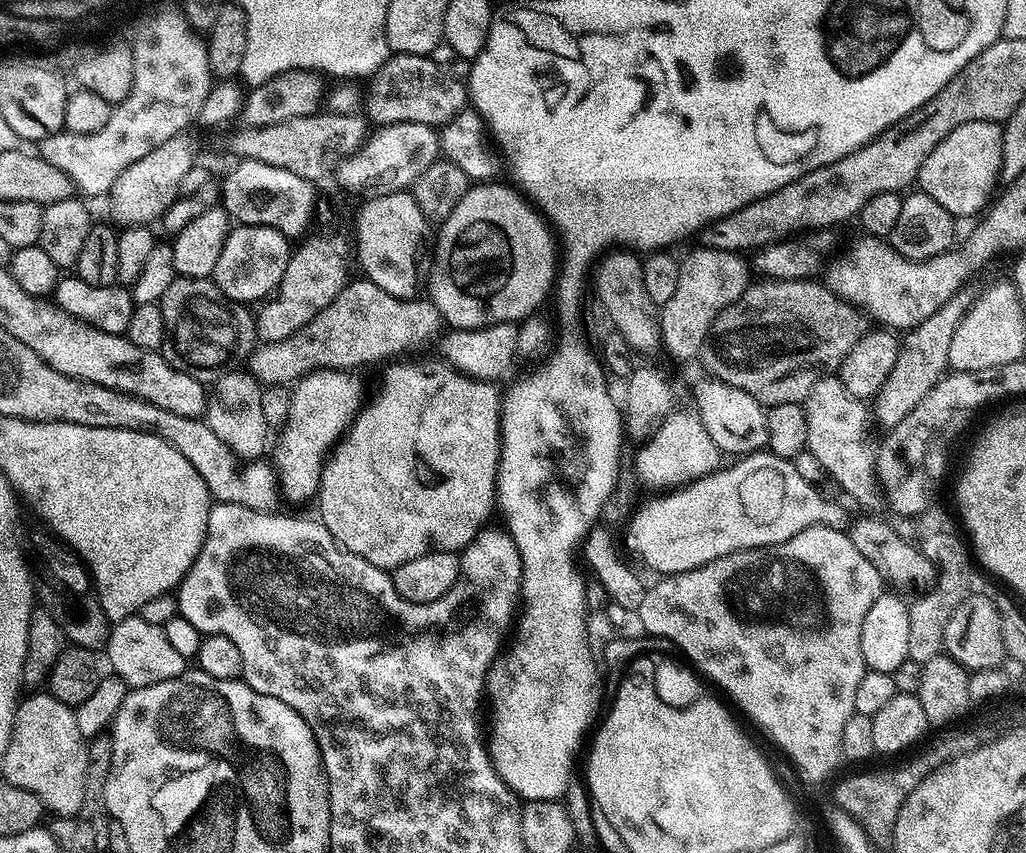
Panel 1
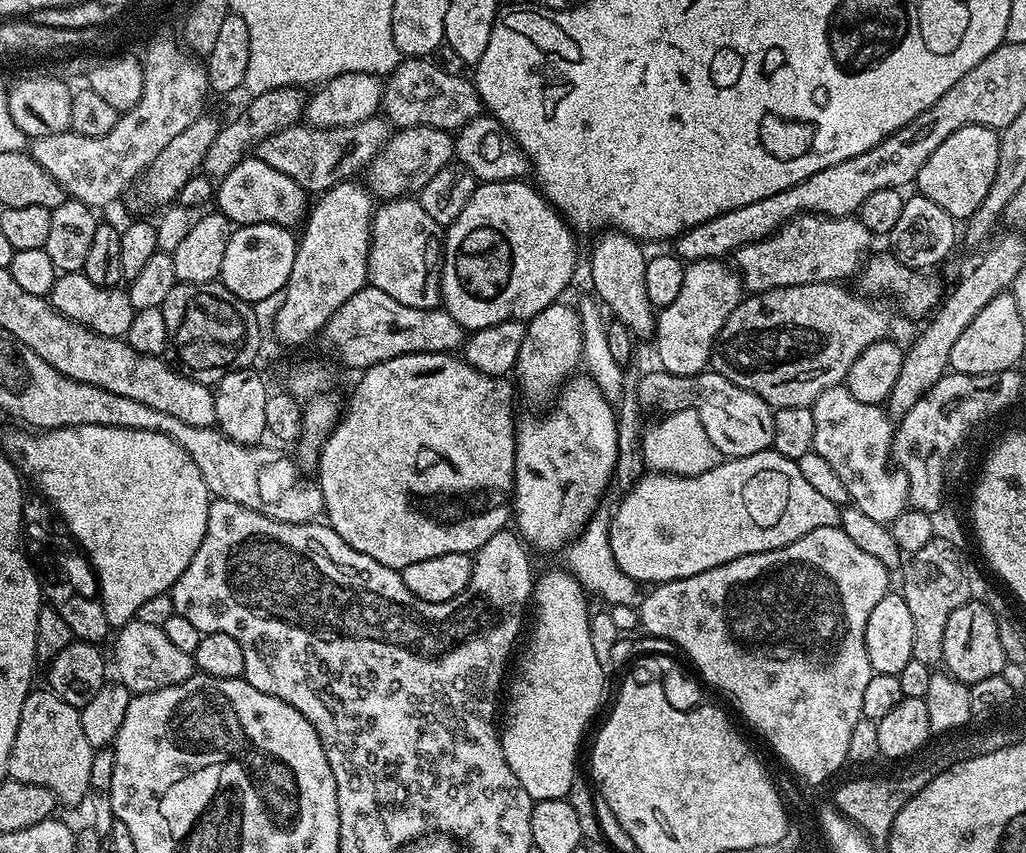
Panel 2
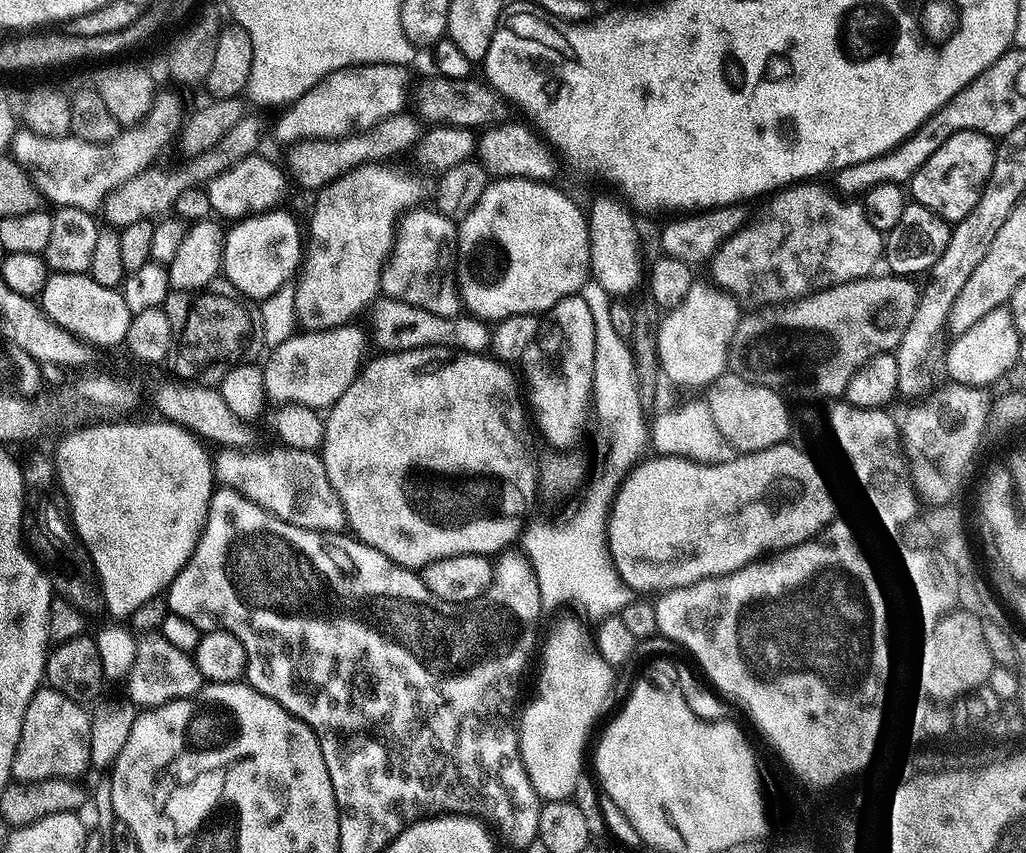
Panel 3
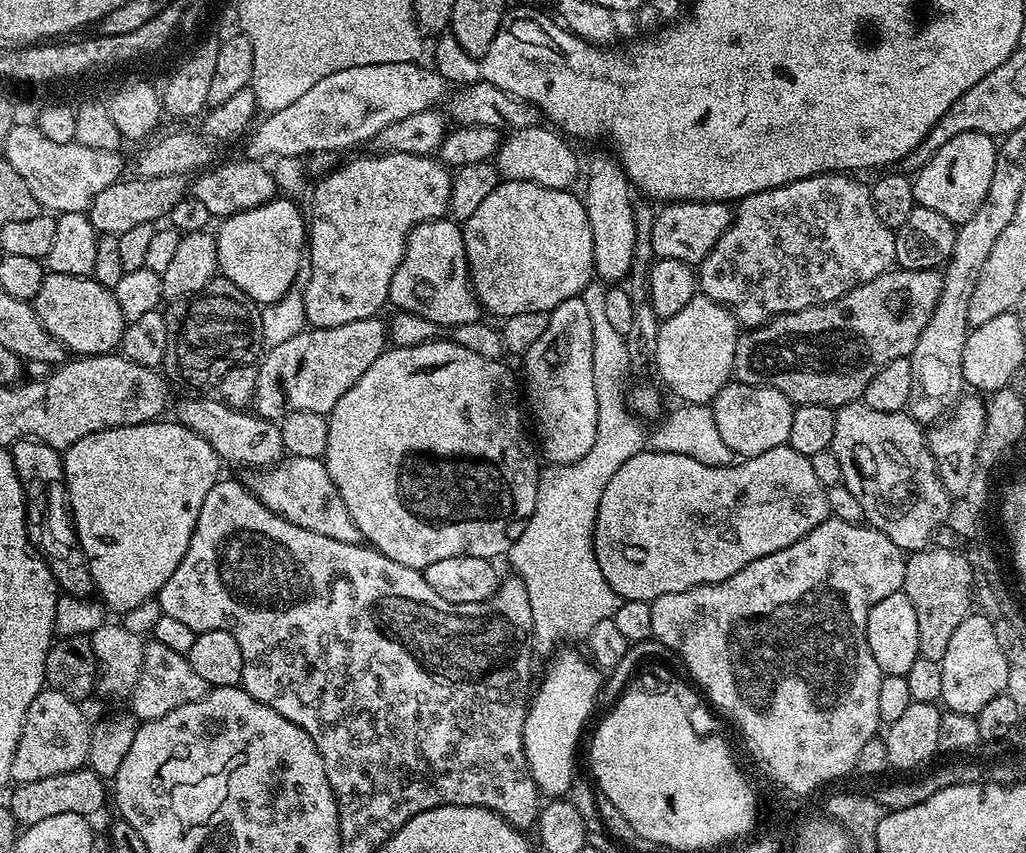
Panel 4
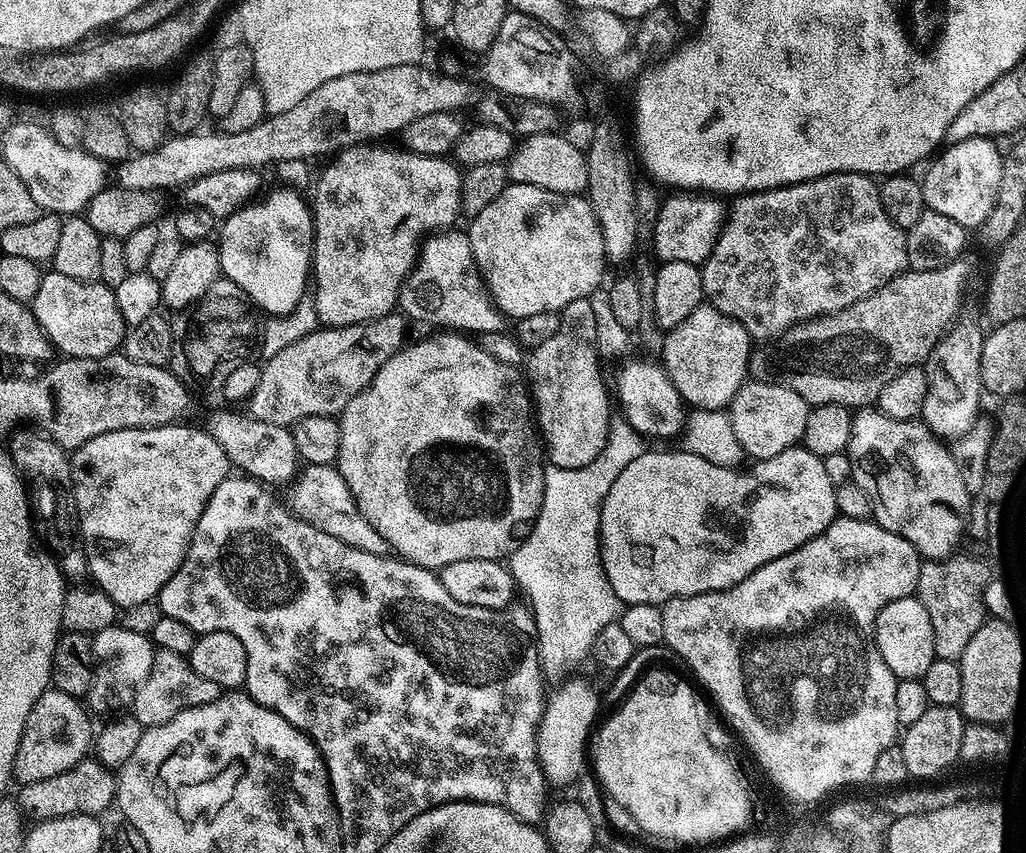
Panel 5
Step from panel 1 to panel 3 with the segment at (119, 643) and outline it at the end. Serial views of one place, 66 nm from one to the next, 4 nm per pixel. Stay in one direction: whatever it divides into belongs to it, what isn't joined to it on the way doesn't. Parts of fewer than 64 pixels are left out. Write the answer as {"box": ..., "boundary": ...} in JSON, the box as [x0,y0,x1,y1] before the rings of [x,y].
{"box":[126,631,202,709],"boundary":[[[159,631],[149,632],[141,635],[136,642],[136,653],[126,677],[128,691],[126,696],[141,709],[157,708],[171,700],[186,698],[202,686],[202,677],[195,659],[189,653],[178,650],[166,642]]]}

